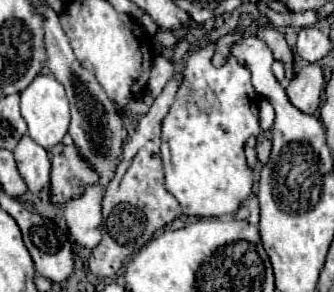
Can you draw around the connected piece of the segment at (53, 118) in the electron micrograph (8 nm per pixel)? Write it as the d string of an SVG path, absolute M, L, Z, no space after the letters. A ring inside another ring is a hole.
M38 74L32 80L32 84L20 92L20 110L22 110L22 118L28 124L28 134L46 150L62 142L62 136L68 132L68 124L70 124L70 110L68 110L68 98L64 86L50 76L52 74Z

